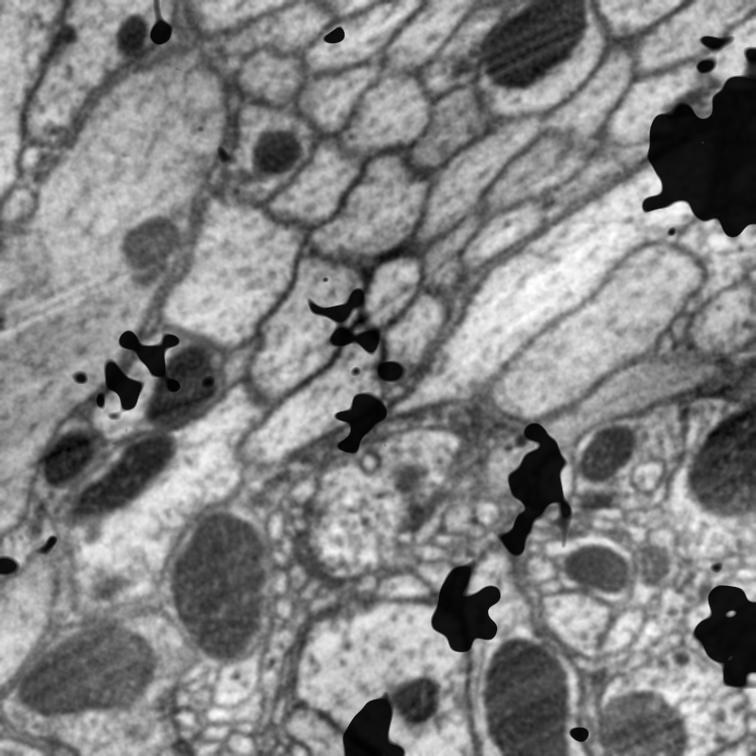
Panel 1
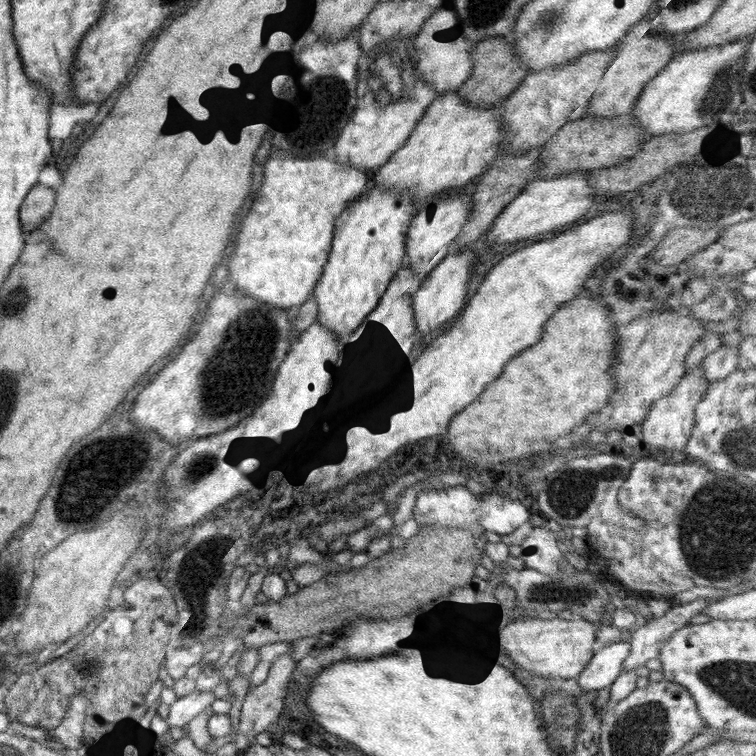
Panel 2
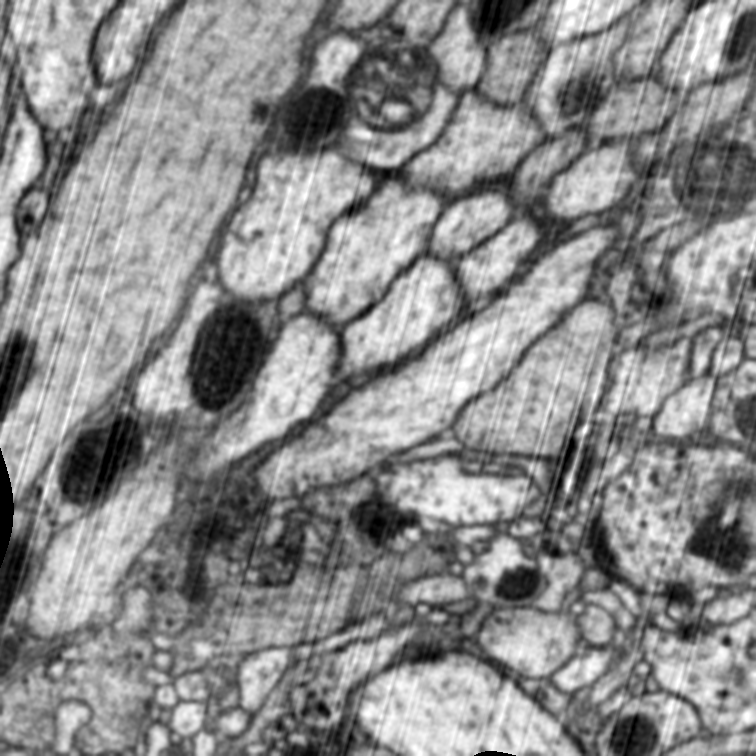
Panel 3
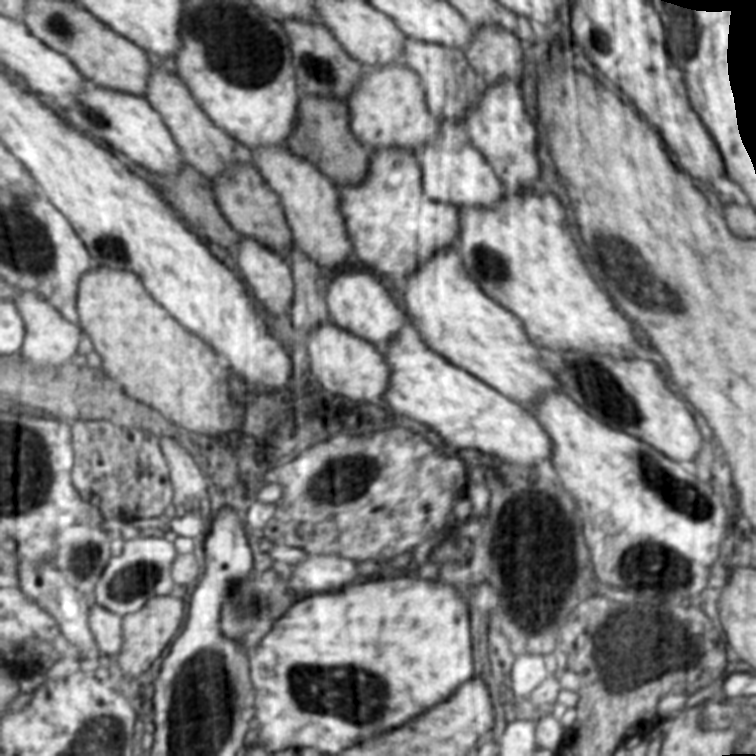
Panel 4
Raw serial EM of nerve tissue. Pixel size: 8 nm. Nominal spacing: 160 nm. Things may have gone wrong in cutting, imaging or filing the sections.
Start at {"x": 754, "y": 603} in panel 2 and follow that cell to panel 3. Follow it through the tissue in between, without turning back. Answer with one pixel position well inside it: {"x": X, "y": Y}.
{"x": 720, "y": 611}

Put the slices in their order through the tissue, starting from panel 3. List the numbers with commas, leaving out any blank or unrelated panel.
3, 2, 1, 4

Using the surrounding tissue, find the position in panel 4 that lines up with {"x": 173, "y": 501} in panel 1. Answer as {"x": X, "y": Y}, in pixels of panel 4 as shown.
{"x": 598, "y": 487}

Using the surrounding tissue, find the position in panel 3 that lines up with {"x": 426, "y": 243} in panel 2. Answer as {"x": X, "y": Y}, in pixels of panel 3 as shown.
{"x": 435, "y": 254}

